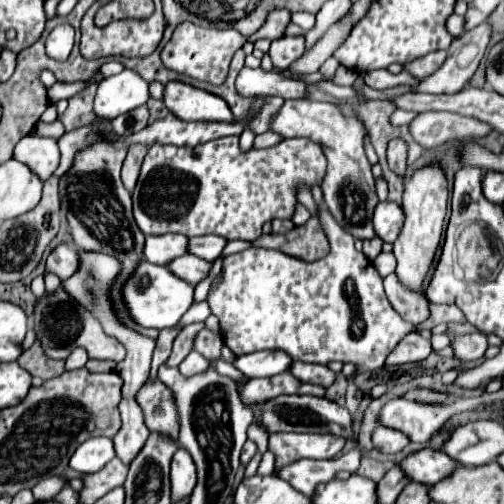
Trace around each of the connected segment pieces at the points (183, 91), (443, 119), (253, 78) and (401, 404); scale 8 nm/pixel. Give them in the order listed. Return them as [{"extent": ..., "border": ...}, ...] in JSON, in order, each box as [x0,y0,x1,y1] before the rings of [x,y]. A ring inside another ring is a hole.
[{"extent":[164,81,236,123],"border":[[[178,81],[166,85],[164,105],[184,121],[218,121],[218,123],[236,121],[228,103],[222,97]]]},{"extent":[410,111,494,149],"border":[[[428,111],[420,113],[410,123],[410,133],[416,143],[420,143],[424,149],[438,147],[452,139],[464,139],[464,137],[486,137],[494,131],[492,125],[474,119],[474,117],[462,117],[456,113],[446,111]]]},{"extent":[236,67,306,99],"border":[[[244,67],[236,79],[236,89],[244,97],[252,95],[278,95],[282,99],[302,99],[306,95],[306,83],[290,79],[280,71],[264,71]]]},{"extent":[380,393,478,443],"border":[[[468,393],[458,401],[444,403],[418,403],[404,398],[386,404],[380,412],[380,423],[386,427],[402,429],[412,441],[426,443],[426,437],[434,433],[434,429],[442,427],[452,415],[472,409],[478,403],[478,397]]]}]

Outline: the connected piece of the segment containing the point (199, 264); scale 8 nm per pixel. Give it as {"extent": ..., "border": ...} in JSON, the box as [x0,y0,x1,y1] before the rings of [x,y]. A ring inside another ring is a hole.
{"extent":[168,255,212,285],"border":[[[186,255],[186,257],[178,257],[178,261],[172,261],[168,265],[168,269],[174,275],[190,281],[192,285],[198,285],[198,283],[202,283],[210,275],[212,263],[204,261],[204,259],[196,257],[196,255]]]}

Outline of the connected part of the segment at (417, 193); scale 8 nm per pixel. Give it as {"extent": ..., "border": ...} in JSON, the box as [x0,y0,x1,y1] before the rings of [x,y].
{"extent":[394,165,448,295],"border":[[[428,165],[418,169],[410,181],[404,183],[404,227],[394,241],[394,255],[398,259],[396,275],[404,287],[410,291],[416,291],[424,295],[424,281],[428,277],[428,271],[434,265],[436,251],[440,247],[442,229],[444,229],[444,217],[446,217],[446,199],[448,199],[448,185],[444,179],[444,173],[436,165]]]}

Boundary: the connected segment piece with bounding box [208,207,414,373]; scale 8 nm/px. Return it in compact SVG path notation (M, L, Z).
M320 207L318 213L324 233L330 241L330 253L316 261L304 261L292 255L286 255L276 249L250 247L246 251L228 255L224 259L222 283L208 293L208 303L212 315L220 319L220 333L230 351L240 357L260 349L282 349L290 353L296 361L320 363L326 365L330 361L352 363L358 373L376 371L384 367L390 351L402 341L414 325L402 321L398 313L388 305L386 293L382 289L382 279L374 265L364 257L364 253L356 251L354 237L346 233L334 217L330 217L326 207Z

